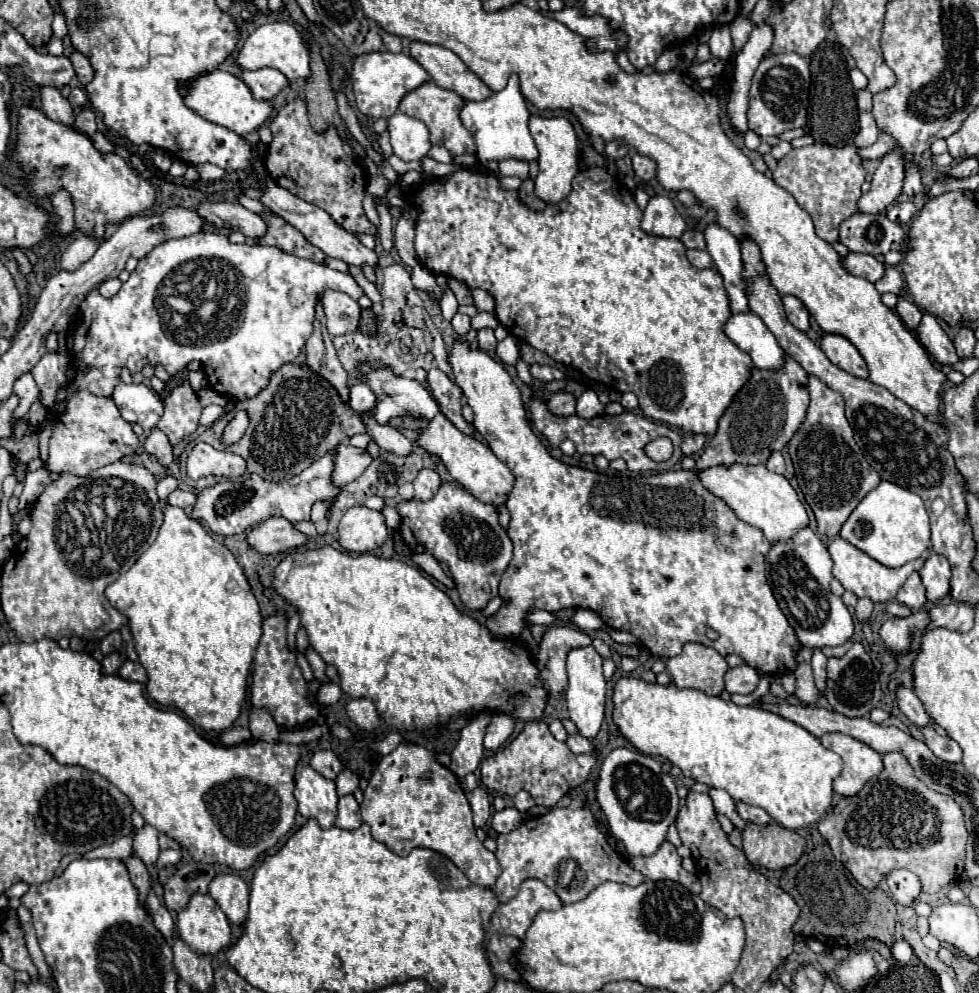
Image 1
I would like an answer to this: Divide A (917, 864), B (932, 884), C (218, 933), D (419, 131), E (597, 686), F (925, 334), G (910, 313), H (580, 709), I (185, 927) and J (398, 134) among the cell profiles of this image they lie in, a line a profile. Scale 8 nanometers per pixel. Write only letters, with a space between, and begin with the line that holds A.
A B
C I
D J
E H
F
G

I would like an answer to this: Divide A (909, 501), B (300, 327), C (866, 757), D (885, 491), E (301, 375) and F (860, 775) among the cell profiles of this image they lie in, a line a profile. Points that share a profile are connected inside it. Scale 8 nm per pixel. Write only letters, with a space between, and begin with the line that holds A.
A D
B
C F
E

